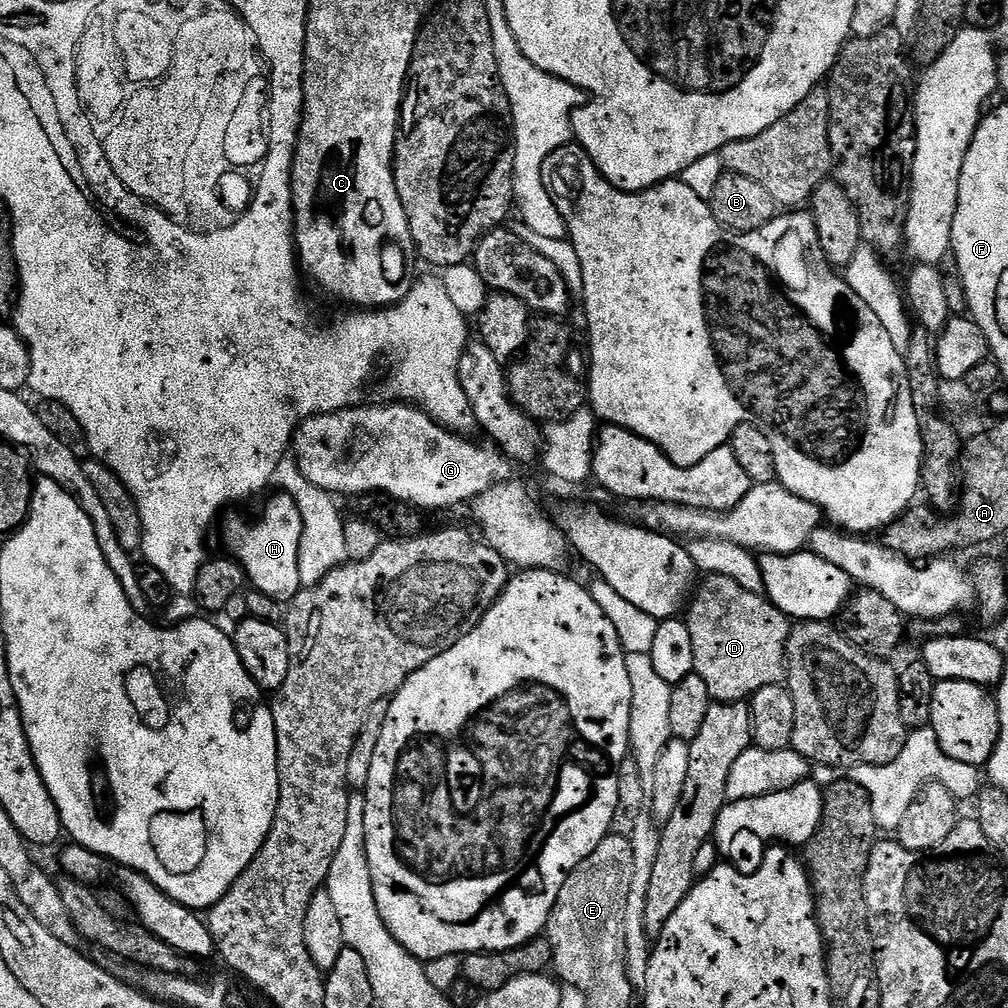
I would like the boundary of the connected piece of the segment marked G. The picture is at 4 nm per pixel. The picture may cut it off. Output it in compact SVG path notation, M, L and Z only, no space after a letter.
M391 402L385 408L353 406L340 412L310 416L300 421L292 438L291 451L296 457L300 472L323 492L344 496L360 496L363 492L385 492L396 502L416 510L424 508L452 508L455 504L467 505L476 497L495 486L513 479L513 461L503 452L487 443L475 444L463 435L443 428L431 420L427 412L408 402Z

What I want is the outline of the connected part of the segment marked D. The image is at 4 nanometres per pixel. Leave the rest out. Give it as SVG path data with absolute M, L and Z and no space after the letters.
M708 574L703 579L687 605L686 623L694 642L694 675L706 682L713 701L738 704L762 690L762 686L784 684L788 636L793 630L789 617L772 605L767 596L751 593L734 578Z

